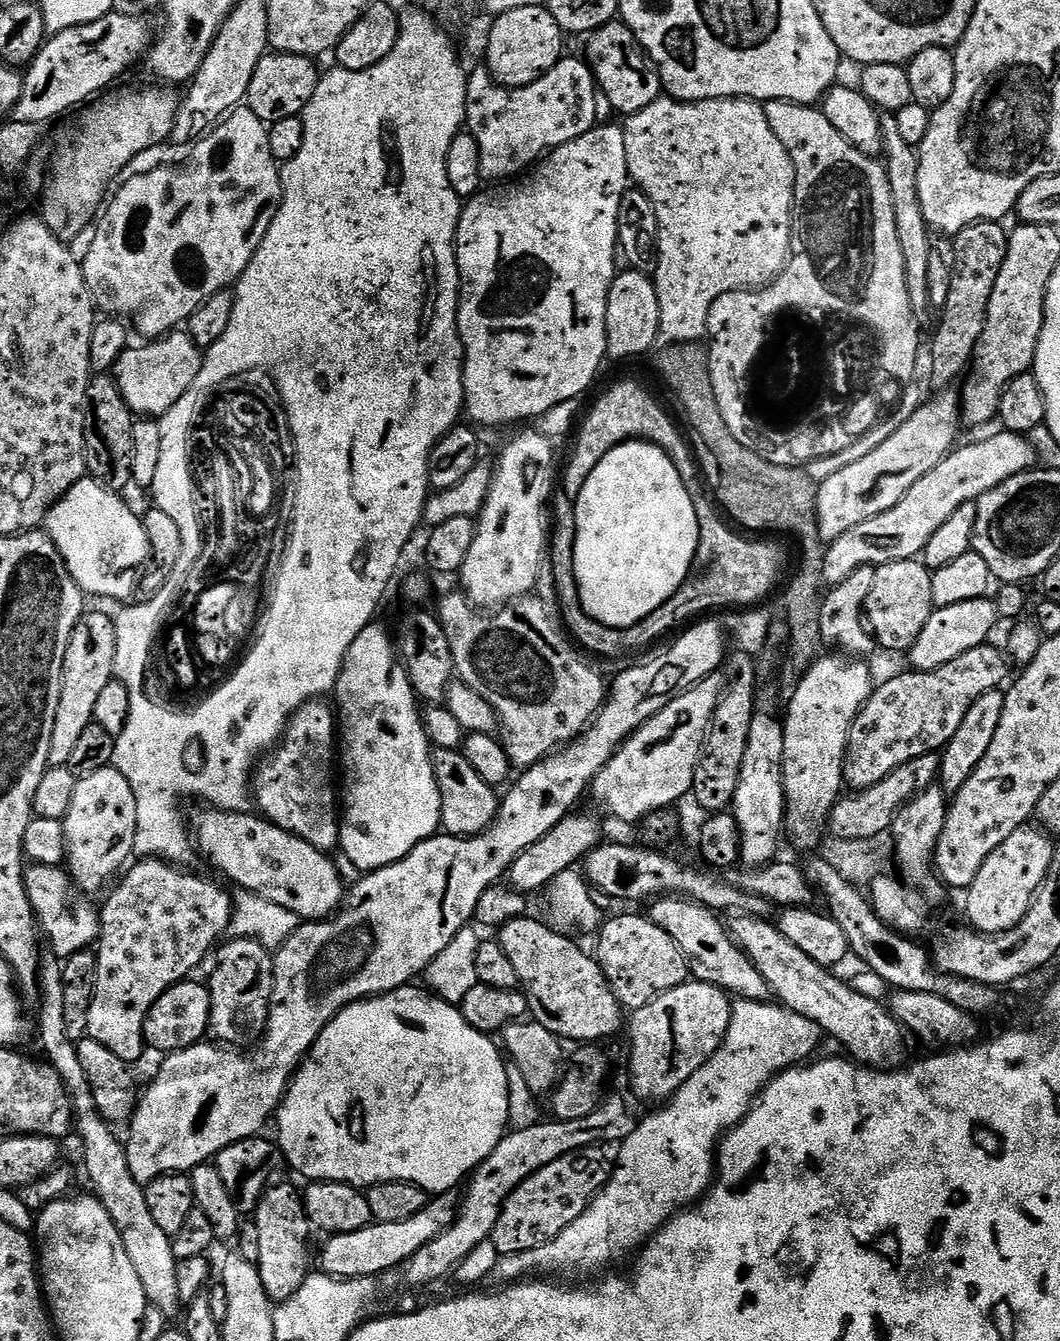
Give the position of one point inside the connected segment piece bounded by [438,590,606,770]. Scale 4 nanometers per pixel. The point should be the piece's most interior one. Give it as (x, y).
(544, 694)

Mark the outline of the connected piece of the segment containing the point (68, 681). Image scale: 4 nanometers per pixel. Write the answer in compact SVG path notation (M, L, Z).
M85 611L70 634L66 658L62 666L62 698L58 698L58 714L54 718L54 734L50 734L49 765L66 766L70 754L82 739L86 726L94 723L94 706L106 682L114 678L116 622L104 612Z

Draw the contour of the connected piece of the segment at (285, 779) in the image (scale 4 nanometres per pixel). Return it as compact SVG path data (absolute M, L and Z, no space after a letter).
M320 698L310 700L307 704L302 705L301 708L296 709L293 716L288 717L288 725L284 727L284 735L280 737L276 747L271 749L271 751L269 751L267 755L265 755L263 759L257 763L254 769L254 779L250 788L254 793L255 807L257 804L257 806L261 808L257 809L259 809L259 811L263 813L267 819L271 820L272 823L278 825L280 828L286 828L290 834L294 834L298 838L302 838L306 842L310 842L310 846L314 846L323 852L331 853L340 842L340 822L342 819L341 813L338 811L338 784L337 781L336 784L332 781L332 764L334 768L334 765L338 760L338 720L334 715L333 709L329 707L329 705L328 709L324 703L325 701Z

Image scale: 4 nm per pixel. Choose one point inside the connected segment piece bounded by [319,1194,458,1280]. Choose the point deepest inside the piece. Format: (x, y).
(380, 1246)

